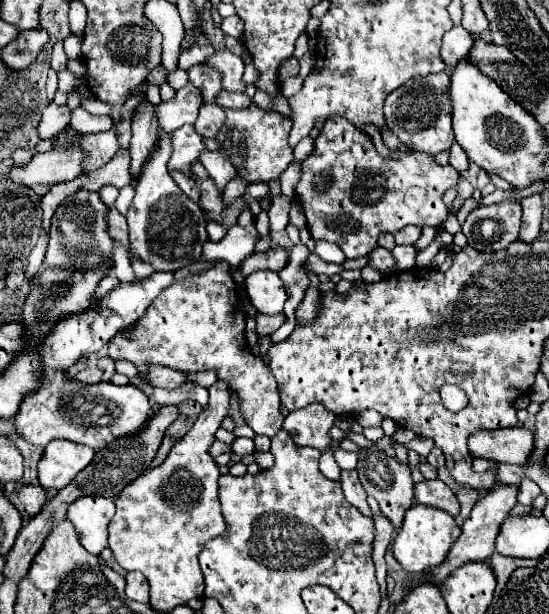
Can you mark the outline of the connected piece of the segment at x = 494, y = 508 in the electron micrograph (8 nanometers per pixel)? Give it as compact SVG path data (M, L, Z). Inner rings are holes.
M497 486L495 490L489 490L487 496L483 496L477 506L471 510L469 518L463 524L463 532L457 538L457 542L451 546L447 558L443 560L443 566L437 566L435 570L429 570L427 574L427 582L433 584L441 584L453 570L457 570L459 566L467 564L467 562L475 562L475 560L487 560L491 558L491 554L495 552L495 538L499 532L501 522L507 518L509 510L517 504L517 488L515 486Z

